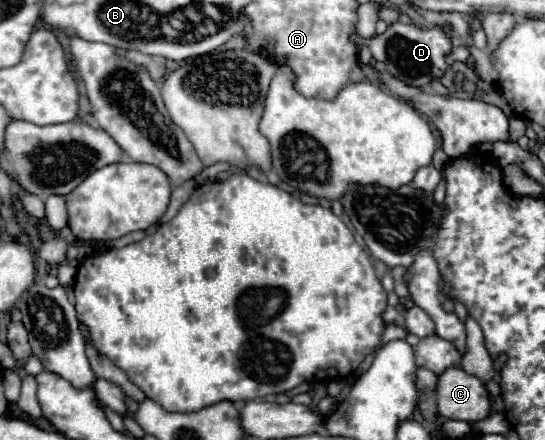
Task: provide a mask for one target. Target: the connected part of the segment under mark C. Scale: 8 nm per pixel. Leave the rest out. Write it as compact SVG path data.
M448 368L438 376L438 414L446 420L480 422L490 414L490 394L482 380L462 368Z

